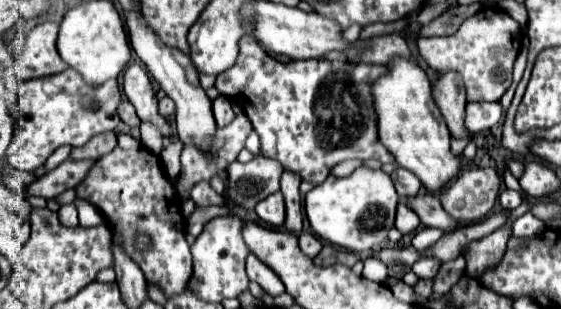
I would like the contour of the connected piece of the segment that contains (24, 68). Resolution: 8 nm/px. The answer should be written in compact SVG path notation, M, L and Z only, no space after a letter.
M43 22L43 24L37 24L25 36L25 42L19 48L19 56L17 56L21 66L21 72L17 72L19 82L51 76L67 68L67 64L59 58L55 48L57 32L59 32L57 24Z

